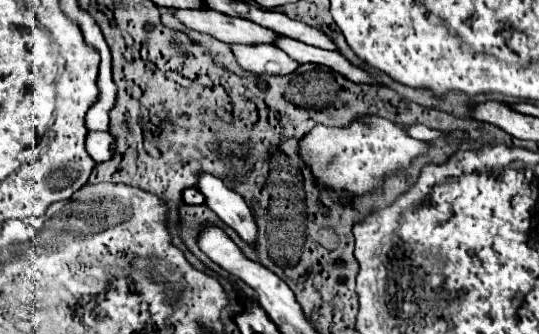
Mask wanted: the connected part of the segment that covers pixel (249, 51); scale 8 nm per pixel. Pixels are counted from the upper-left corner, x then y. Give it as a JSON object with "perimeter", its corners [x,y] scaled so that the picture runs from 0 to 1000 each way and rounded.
{"perimeter":[[[434,132],[430,156],[442,180],[442,192],[456,216],[471,222],[505,222],[505,228],[527,228],[545,216],[557,192],[542,180],[527,150],[512,138],[453,138]]]}

